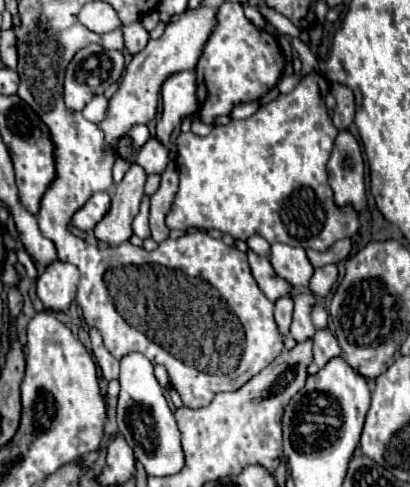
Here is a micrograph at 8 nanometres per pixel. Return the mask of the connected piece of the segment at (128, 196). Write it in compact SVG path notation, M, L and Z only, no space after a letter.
M132 162L130 170L116 186L116 194L112 196L112 206L108 214L94 228L98 240L116 246L132 236L132 220L138 214L138 206L144 196L144 184L146 184L144 168Z

